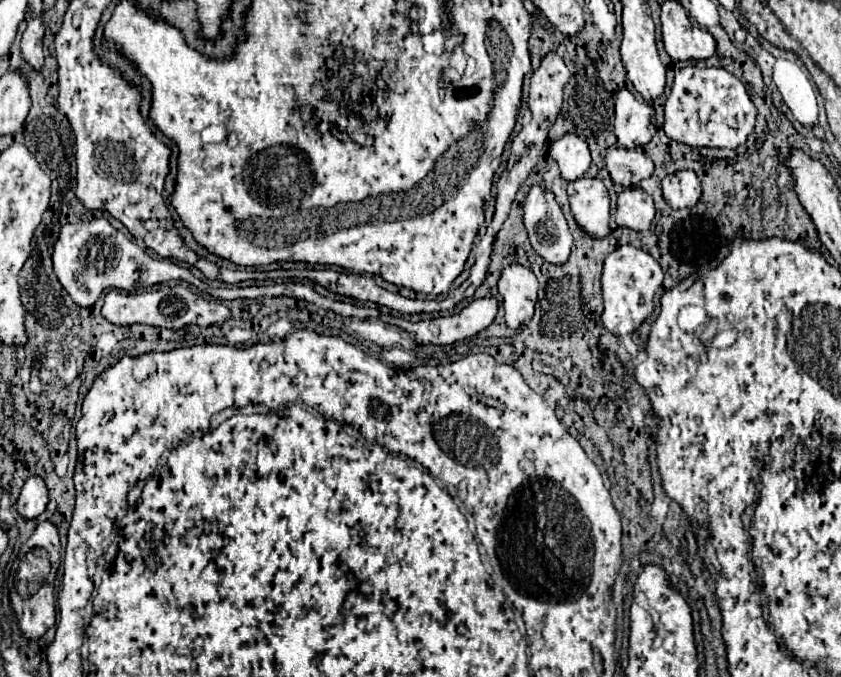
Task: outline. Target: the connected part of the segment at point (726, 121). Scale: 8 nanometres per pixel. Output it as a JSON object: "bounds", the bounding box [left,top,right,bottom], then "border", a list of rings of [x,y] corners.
{"bounds":[663,65,757,149],"border":[[[689,65],[689,67],[683,67],[683,69],[679,69],[675,73],[671,93],[669,93],[667,101],[665,101],[665,125],[663,125],[663,131],[665,131],[667,137],[671,137],[671,139],[675,139],[679,143],[685,143],[689,147],[737,149],[751,135],[751,131],[755,127],[755,115],[757,115],[757,109],[751,103],[745,85],[735,75],[731,75],[725,69],[717,69],[717,67]]]}

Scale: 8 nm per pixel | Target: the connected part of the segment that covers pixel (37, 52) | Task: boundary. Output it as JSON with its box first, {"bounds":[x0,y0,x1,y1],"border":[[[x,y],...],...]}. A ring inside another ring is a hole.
{"bounds":[21,17,45,69],"border":[[[33,17],[21,39],[21,53],[25,61],[35,69],[43,67],[43,35],[45,35],[43,17]]]}

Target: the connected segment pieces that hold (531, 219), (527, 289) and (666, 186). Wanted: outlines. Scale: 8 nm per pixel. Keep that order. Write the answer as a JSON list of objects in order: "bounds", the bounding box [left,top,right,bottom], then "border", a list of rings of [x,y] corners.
[{"bounds":[523,185,573,265],"border":[[[533,185],[527,193],[527,199],[523,203],[523,221],[525,221],[525,229],[529,233],[529,241],[533,245],[533,249],[545,257],[549,263],[561,265],[567,261],[571,247],[573,247],[573,237],[571,231],[567,227],[567,221],[563,217],[563,211],[559,207],[559,203],[555,201],[555,195],[543,187],[543,185]]]},{"bounds":[499,263,539,329],"border":[[[513,263],[501,271],[499,293],[503,297],[507,327],[517,329],[527,319],[533,317],[533,309],[537,303],[537,289],[539,283],[531,269]]]},{"bounds":[661,171,701,209],"border":[[[677,171],[661,183],[663,197],[673,209],[691,209],[701,197],[701,183],[693,171]]]}]

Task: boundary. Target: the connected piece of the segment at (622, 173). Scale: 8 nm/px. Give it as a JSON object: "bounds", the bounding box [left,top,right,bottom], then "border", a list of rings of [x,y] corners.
{"bounds":[605,147,653,189],"border":[[[609,147],[605,153],[605,165],[611,179],[625,189],[653,175],[653,161],[637,149]]]}

